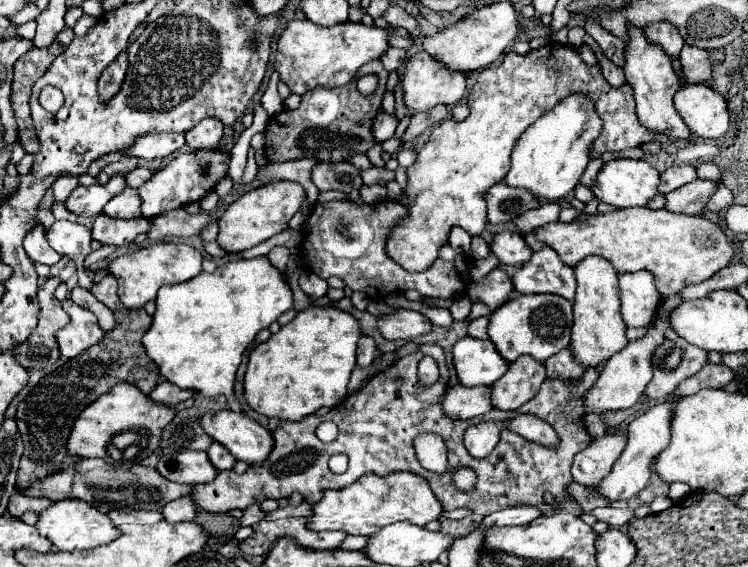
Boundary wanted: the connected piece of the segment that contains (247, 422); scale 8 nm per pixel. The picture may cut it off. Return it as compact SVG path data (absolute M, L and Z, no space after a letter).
M223 410L217 414L205 414L201 418L203 430L223 444L237 460L251 464L261 464L275 446L273 434L263 428L257 420L245 414Z

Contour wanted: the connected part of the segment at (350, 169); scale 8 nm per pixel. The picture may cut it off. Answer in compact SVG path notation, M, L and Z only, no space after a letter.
M319 162L313 166L311 180L319 190L337 190L345 194L363 186L361 172L351 162Z

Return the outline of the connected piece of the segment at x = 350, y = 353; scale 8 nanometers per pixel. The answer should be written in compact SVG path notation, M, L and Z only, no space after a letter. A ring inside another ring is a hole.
M309 306L303 312L281 326L277 334L263 344L259 344L249 354L249 364L245 372L245 398L253 410L265 416L277 416L281 420L301 420L307 414L313 414L321 406L337 406L339 400L347 396L347 382L355 368L355 350L359 338L363 336L361 324L349 312L343 312L333 306Z

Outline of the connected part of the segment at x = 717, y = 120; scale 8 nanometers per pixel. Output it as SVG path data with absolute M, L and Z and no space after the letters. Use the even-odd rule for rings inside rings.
M687 84L675 94L675 110L701 138L721 138L729 130L727 98L709 84Z

